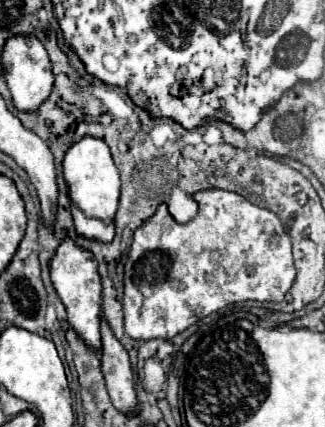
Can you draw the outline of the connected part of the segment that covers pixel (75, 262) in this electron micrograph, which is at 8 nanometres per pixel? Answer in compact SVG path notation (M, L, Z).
M66 238L52 262L50 262L50 276L54 282L54 288L66 306L68 312L68 324L76 330L76 334L84 340L84 344L92 350L102 350L100 342L100 322L102 322L102 280L98 276L98 262L88 250L78 248L70 238Z

